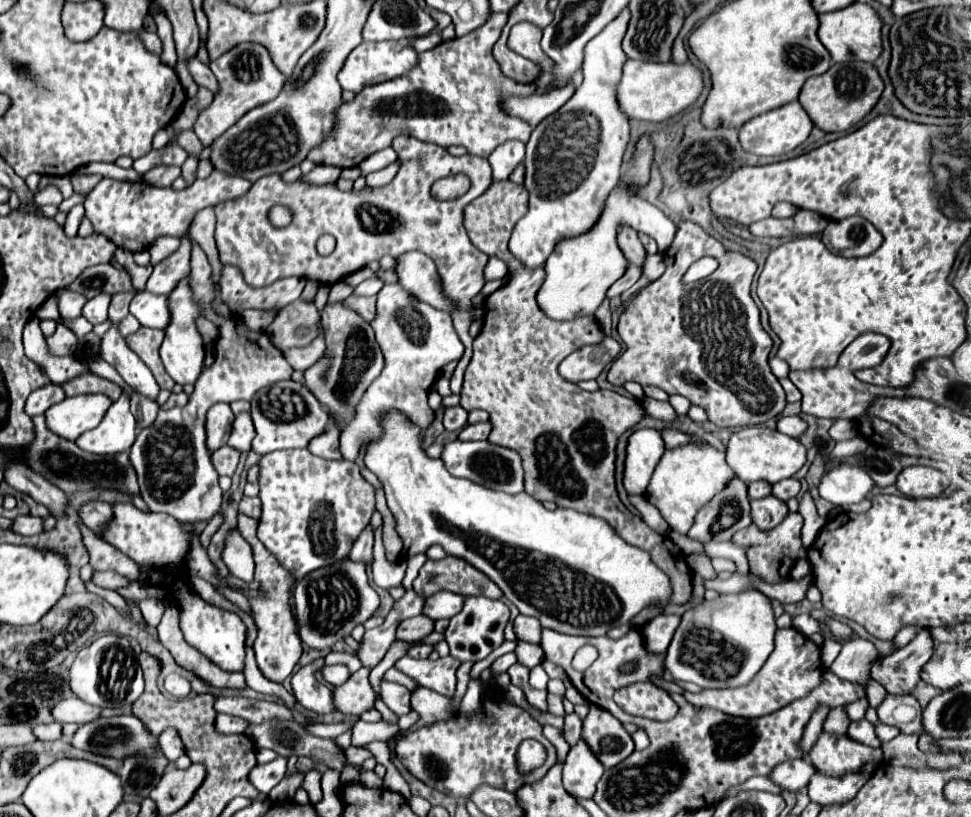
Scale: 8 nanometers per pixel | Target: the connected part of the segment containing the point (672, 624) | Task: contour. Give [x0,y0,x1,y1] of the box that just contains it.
[642,614,680,652]

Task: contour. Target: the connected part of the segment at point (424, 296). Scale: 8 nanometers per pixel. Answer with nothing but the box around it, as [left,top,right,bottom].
[394,252,452,312]

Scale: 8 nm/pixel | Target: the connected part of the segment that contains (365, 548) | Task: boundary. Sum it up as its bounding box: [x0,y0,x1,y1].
[350,526,374,566]

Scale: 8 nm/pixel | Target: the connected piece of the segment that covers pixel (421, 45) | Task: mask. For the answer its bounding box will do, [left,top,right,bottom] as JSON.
[410,32,442,52]

